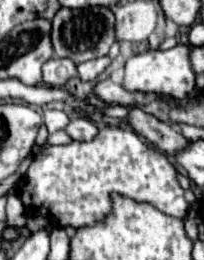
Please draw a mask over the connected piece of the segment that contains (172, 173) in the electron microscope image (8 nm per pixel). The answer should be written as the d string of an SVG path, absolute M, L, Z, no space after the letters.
M104 127L94 141L72 141L70 145L60 147L44 147L40 153L34 155L28 173L18 191L18 199L22 201L28 215L42 215L56 227L74 227L82 229L86 225L96 225L110 215L112 209L112 195L118 193L122 197L130 197L138 203L150 203L158 211L184 219L188 213L188 205L184 201L184 191L178 185L178 171L174 163L158 149L144 143L132 129L122 127Z

